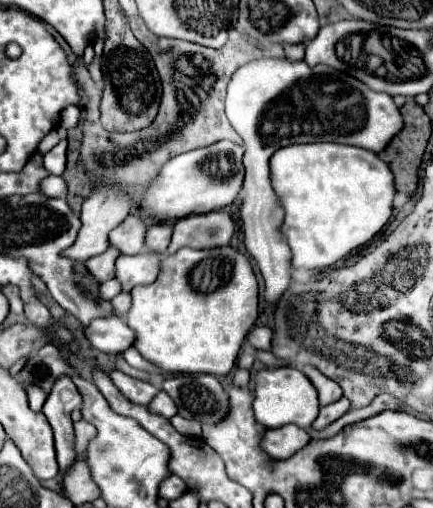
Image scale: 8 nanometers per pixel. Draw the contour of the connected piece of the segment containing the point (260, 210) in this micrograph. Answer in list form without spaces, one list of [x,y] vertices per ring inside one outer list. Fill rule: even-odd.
[[[263,57],[239,67],[227,85],[225,113],[245,143],[245,183],[241,193],[243,205],[239,209],[245,247],[259,265],[265,281],[263,295],[273,307],[277,305],[281,293],[285,293],[285,289],[291,285],[291,249],[281,233],[285,213],[271,187],[271,155],[281,147],[311,143],[313,139],[357,145],[379,153],[403,129],[401,111],[393,103],[391,95],[371,91],[367,85],[361,85],[361,81],[353,87],[349,81],[333,75],[341,73],[329,65],[309,67],[305,61]],[[325,75],[331,77],[331,81],[325,81]],[[305,87],[311,93],[307,97]]]

